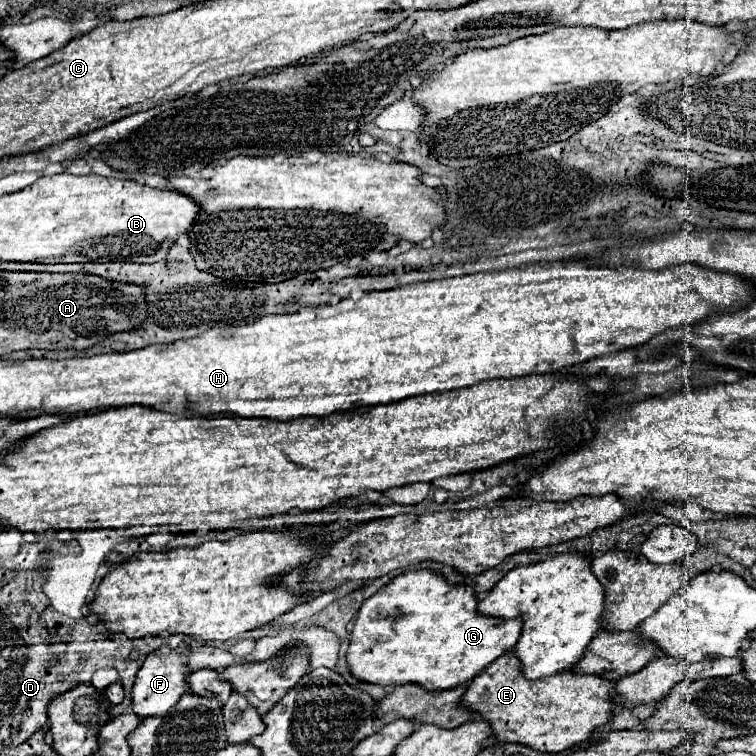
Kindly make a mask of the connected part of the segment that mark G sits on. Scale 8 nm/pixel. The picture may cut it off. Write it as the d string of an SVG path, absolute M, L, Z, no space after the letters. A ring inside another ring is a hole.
M430 570L398 574L370 596L356 614L346 664L350 674L368 684L418 684L430 692L468 684L490 662L512 650L522 620L480 616L470 586L452 586Z

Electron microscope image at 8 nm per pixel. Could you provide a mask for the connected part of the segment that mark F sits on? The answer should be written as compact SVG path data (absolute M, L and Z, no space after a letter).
M182 644L176 650L162 646L146 658L146 662L142 664L142 668L136 674L134 688L132 688L132 712L140 720L152 718L152 716L164 716L180 700L180 696L188 692L188 682L186 682L188 670L184 664L184 660L188 660L188 656L190 656L190 648Z

